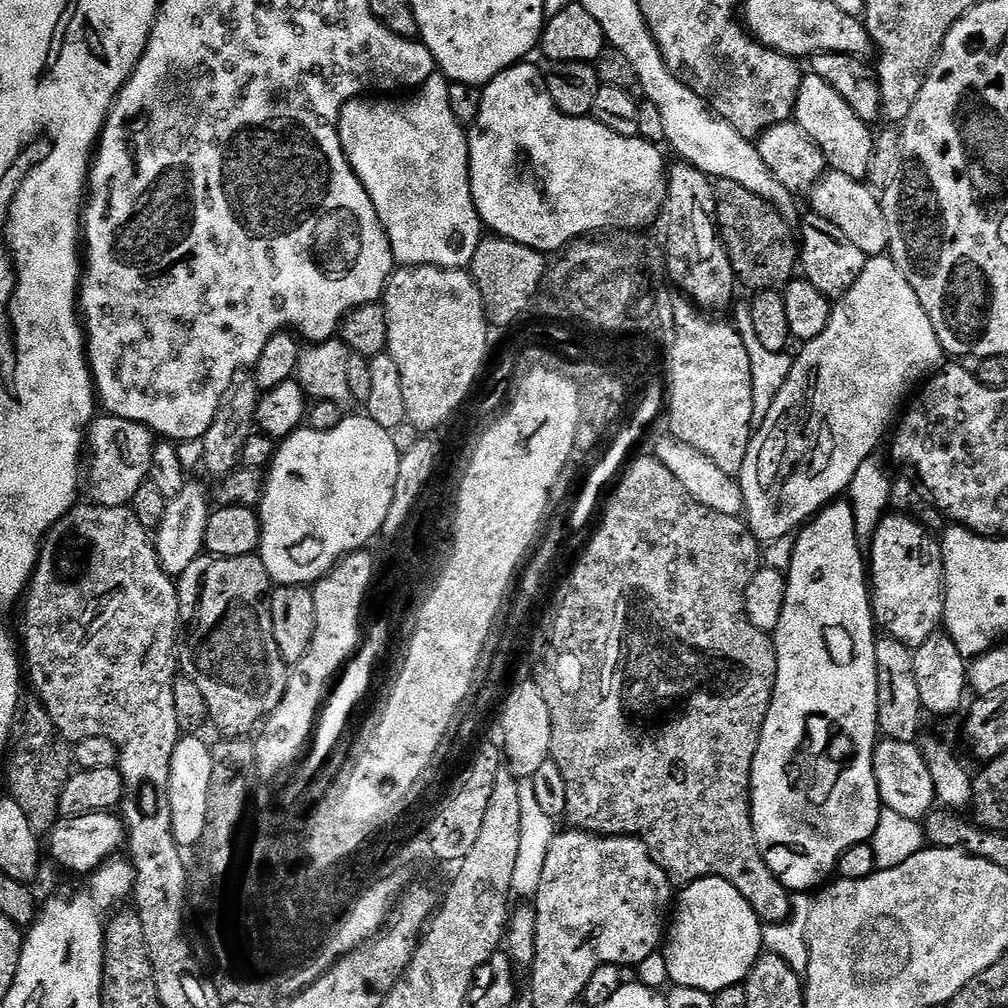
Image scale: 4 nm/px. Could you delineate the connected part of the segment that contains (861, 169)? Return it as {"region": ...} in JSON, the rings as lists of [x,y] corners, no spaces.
{"region":[[[805,75],[798,90],[794,119],[807,136],[824,151],[831,171],[846,174],[846,178],[867,181],[876,145],[874,132],[870,125],[858,118],[858,114],[854,114],[854,110],[850,110],[850,105],[846,98],[842,98],[842,94],[838,94],[831,86],[826,86],[822,78]]]}

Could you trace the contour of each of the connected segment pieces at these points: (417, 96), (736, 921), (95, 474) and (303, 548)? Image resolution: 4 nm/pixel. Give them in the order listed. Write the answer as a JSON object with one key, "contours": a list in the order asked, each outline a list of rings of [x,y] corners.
{"contours":[[[[443,75],[432,76],[421,88],[415,89],[409,100],[404,98],[357,98],[347,100],[340,111],[340,141],[342,150],[354,170],[354,174],[362,182],[366,194],[370,194],[370,202],[374,202],[374,210],[378,210],[378,218],[390,238],[392,259],[397,265],[413,268],[459,268],[467,269],[474,258],[474,250],[478,250],[482,239],[480,215],[472,201],[470,186],[470,166],[468,165],[468,132],[465,125],[454,118],[454,110],[450,110],[449,81]]],[[[717,876],[695,880],[683,891],[674,904],[670,939],[662,948],[669,981],[713,994],[743,985],[764,948],[764,930],[750,902]]],[[[97,415],[86,437],[86,496],[102,508],[131,505],[135,494],[151,474],[157,437],[144,424],[126,418]]],[[[367,414],[360,416],[345,415],[338,422],[338,426],[330,430],[318,430],[309,426],[301,426],[290,433],[284,440],[279,441],[276,454],[266,469],[264,494],[260,497],[258,515],[260,517],[260,561],[266,566],[268,576],[273,585],[298,584],[301,586],[315,585],[327,572],[331,572],[345,556],[351,552],[359,552],[377,535],[384,531],[386,514],[390,514],[390,502],[394,498],[394,486],[398,486],[398,466],[402,453],[396,449],[395,435],[389,429],[378,426],[378,422],[371,420]]]]}

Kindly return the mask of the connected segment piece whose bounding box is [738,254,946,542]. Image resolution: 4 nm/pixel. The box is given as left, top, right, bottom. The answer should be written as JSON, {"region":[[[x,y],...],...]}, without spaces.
{"region":[[[887,254],[865,259],[864,269],[858,282],[854,282],[852,289],[833,303],[830,322],[826,326],[826,330],[822,330],[822,334],[818,334],[818,338],[807,341],[801,348],[804,349],[800,353],[795,353],[790,378],[786,378],[786,386],[782,386],[782,390],[778,390],[778,398],[774,398],[774,406],[770,406],[770,414],[766,414],[766,418],[752,433],[752,441],[746,450],[746,462],[742,462],[742,470],[738,477],[744,499],[743,515],[746,517],[748,528],[761,542],[769,542],[795,533],[797,529],[807,524],[817,512],[827,508],[829,504],[847,493],[851,480],[862,462],[873,456],[877,451],[876,447],[883,442],[884,435],[886,435],[886,440],[894,421],[901,415],[902,409],[913,391],[912,384],[919,385],[925,378],[933,375],[941,367],[946,356],[944,347],[938,342],[938,334],[934,334],[934,326],[930,322],[930,318],[926,318],[926,310],[922,310],[922,302],[918,302],[918,294],[914,294],[910,282],[906,282],[906,274],[902,274],[902,270],[898,270],[892,257]]]}

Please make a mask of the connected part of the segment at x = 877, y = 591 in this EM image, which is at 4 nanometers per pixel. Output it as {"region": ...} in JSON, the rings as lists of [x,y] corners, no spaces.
{"region":[[[888,514],[877,526],[876,532],[870,539],[870,546],[872,546],[872,558],[870,554],[870,595],[872,597],[872,618],[877,625],[887,635],[893,636],[898,642],[902,642],[908,648],[915,649],[922,646],[922,642],[926,642],[926,638],[930,638],[930,634],[941,631],[944,622],[944,553],[942,551],[942,544],[939,539],[936,540],[931,531],[925,528],[923,524],[918,523],[910,516],[903,514]]]}

